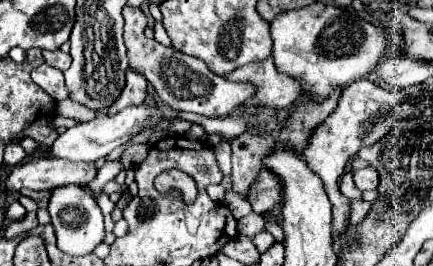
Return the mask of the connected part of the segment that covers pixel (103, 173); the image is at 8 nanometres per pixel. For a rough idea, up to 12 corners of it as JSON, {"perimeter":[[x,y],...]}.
{"perimeter":[[105,162],[93,182],[87,184],[95,196],[103,194],[111,178],[119,174],[119,162]]}

